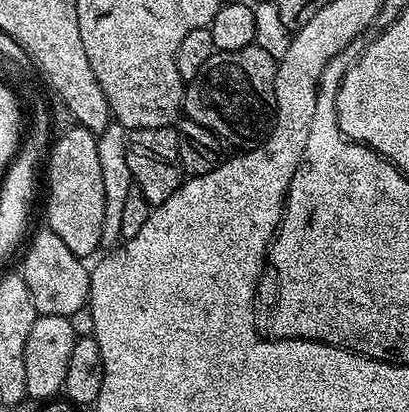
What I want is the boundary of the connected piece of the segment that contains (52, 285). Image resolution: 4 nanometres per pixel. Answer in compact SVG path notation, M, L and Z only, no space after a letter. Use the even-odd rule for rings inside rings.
M42 229L35 236L30 236L26 244L27 252L23 255L23 268L21 274L25 285L29 285L29 297L33 297L33 305L39 315L66 315L75 317L79 310L86 308L89 303L91 293L91 272L88 264L80 256L69 253L69 248L65 246L65 241L57 237L50 229Z

